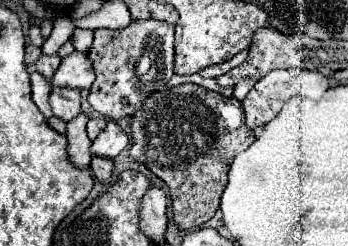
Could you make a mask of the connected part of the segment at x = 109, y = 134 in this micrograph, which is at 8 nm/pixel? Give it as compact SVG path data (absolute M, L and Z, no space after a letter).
M111 120L101 132L99 136L91 142L91 156L103 156L103 158L115 158L125 146L129 144L127 134Z

